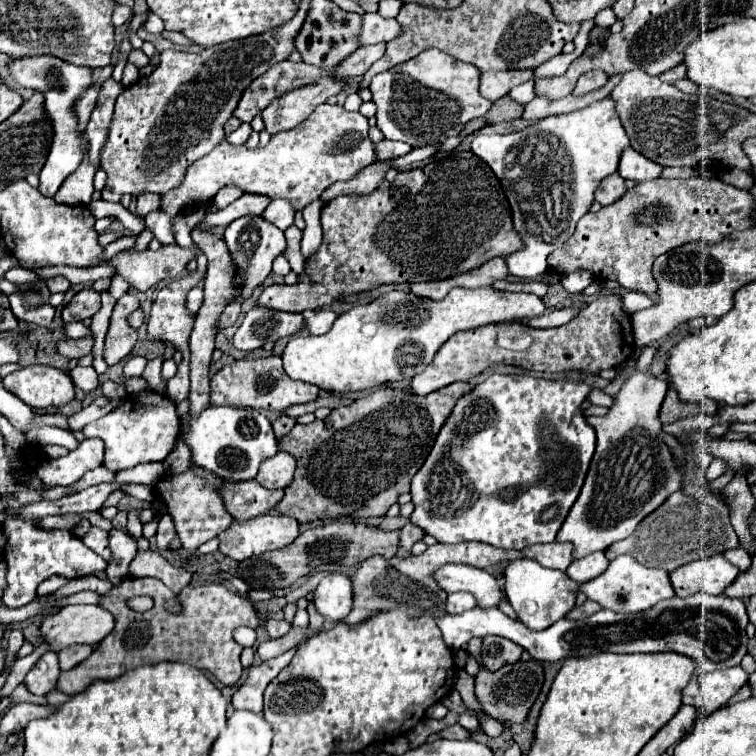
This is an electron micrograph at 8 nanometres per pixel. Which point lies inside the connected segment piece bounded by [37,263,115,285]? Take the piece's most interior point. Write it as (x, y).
(85, 276)

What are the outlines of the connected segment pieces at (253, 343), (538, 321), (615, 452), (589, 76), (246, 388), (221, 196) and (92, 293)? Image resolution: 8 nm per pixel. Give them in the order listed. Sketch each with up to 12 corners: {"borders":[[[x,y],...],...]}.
{"borders":[[[253,307],[233,345],[255,351],[295,335],[301,313]],[[573,307],[549,311],[527,321],[533,329],[553,329],[567,323]],[[633,373],[557,533],[573,561],[681,489],[659,437],[665,377]],[[587,71],[579,77],[573,93],[601,89],[609,81],[603,71]],[[281,357],[239,359],[211,379],[211,405],[285,411],[319,389]],[[235,187],[221,189],[215,195],[215,205],[219,209],[231,205],[243,195]],[[85,287],[63,307],[63,321],[93,317],[101,297]]]}

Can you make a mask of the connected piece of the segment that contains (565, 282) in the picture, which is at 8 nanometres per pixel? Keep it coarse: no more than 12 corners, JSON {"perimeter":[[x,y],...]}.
{"perimeter":[[593,273],[563,275],[561,285],[569,293],[581,293],[593,283]]}

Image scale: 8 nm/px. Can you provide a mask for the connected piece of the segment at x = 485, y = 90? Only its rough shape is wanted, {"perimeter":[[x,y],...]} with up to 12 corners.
{"perimeter":[[533,69],[481,73],[481,95],[497,101],[533,79]]}

